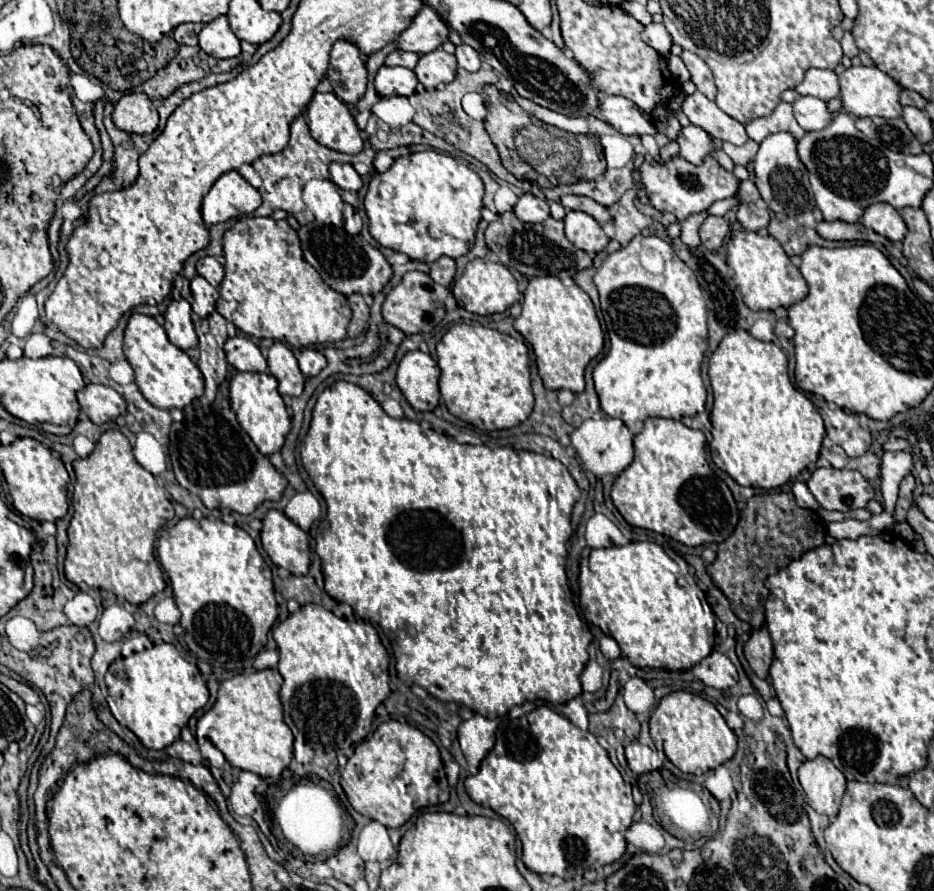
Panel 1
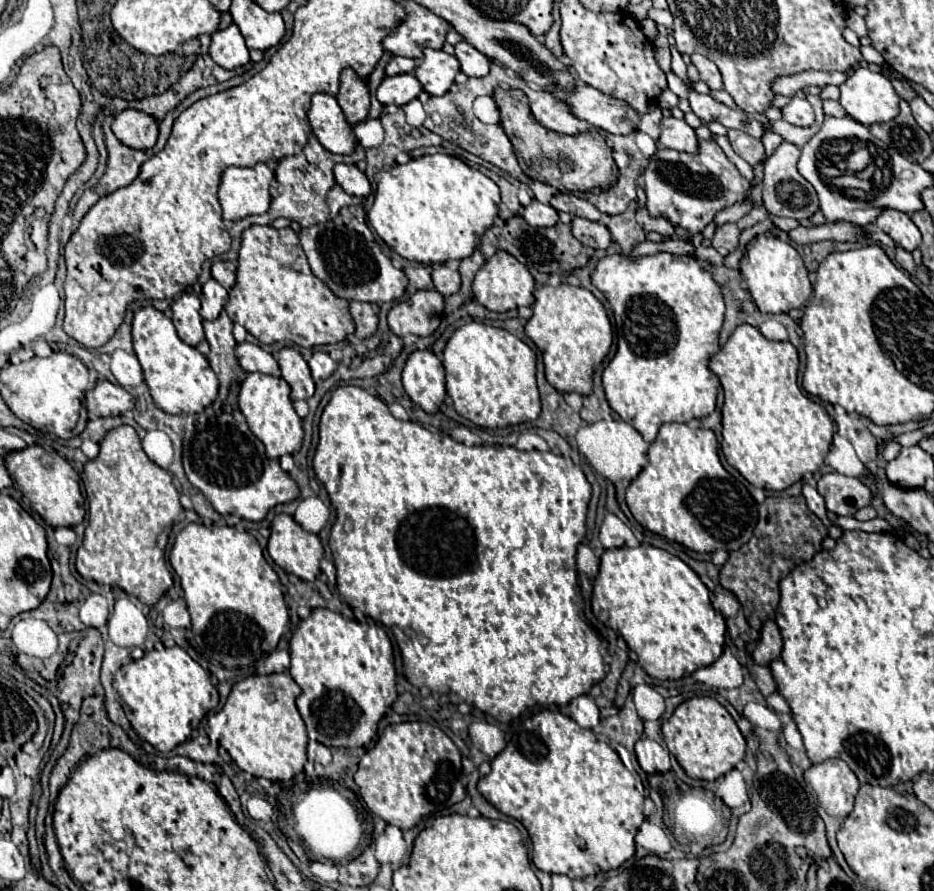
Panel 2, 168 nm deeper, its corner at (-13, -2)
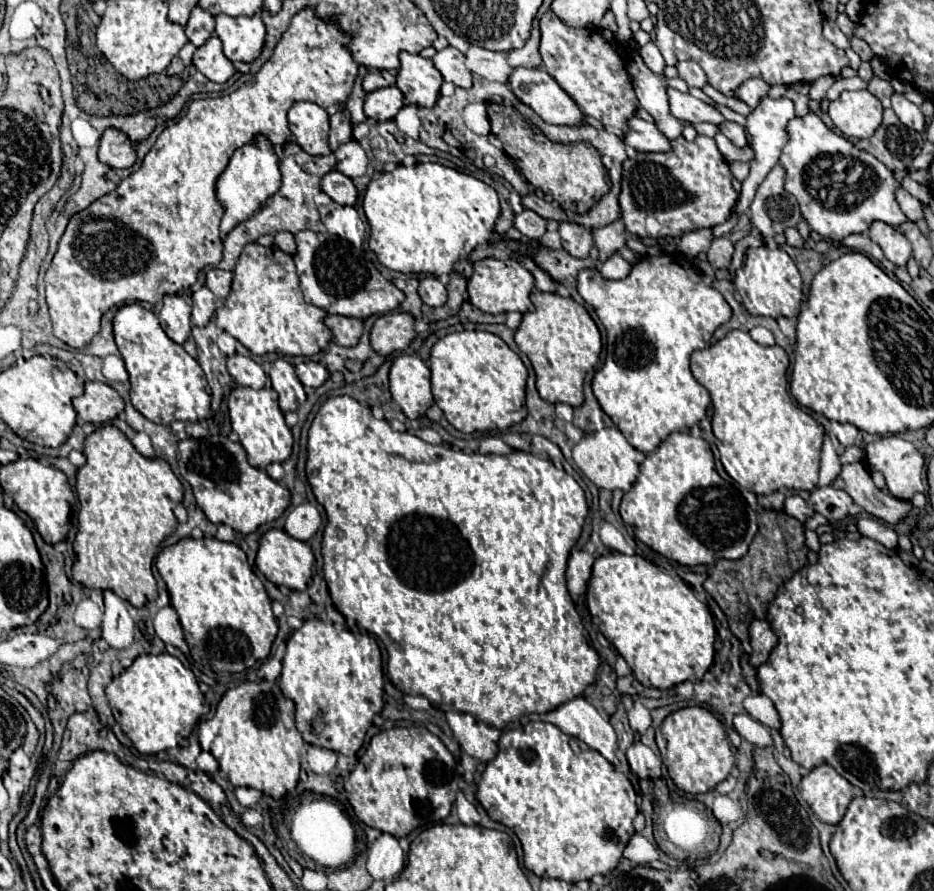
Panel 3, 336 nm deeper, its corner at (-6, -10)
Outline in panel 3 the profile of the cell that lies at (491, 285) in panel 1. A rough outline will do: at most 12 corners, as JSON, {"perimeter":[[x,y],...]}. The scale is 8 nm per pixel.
{"perimeter":[[484,258],[468,280],[486,312],[530,312],[534,276],[516,260]]}

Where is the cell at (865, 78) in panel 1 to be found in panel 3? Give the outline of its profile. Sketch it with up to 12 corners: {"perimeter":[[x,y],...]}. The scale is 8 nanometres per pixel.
{"perimeter":[[844,90],[828,114],[846,138],[870,138],[882,104],[868,90]]}

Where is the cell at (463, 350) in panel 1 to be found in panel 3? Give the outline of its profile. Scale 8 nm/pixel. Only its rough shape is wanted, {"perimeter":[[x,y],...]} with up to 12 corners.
{"perimeter":[[490,332],[430,354],[432,394],[460,432],[526,418],[526,366]]}

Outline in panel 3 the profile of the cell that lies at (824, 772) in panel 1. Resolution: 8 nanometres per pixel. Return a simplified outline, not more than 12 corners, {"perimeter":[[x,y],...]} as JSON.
{"perimeter":[[830,764],[802,778],[818,820],[838,824],[854,786]]}

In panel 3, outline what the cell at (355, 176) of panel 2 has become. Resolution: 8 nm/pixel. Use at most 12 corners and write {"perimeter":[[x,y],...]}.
{"perimeter":[[338,170],[322,178],[322,190],[338,204],[352,206],[354,182]]}

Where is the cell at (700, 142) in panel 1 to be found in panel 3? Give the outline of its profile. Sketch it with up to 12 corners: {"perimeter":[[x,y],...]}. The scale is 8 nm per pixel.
{"perimeter":[[632,116],[624,142],[638,152],[670,152],[670,140]]}

